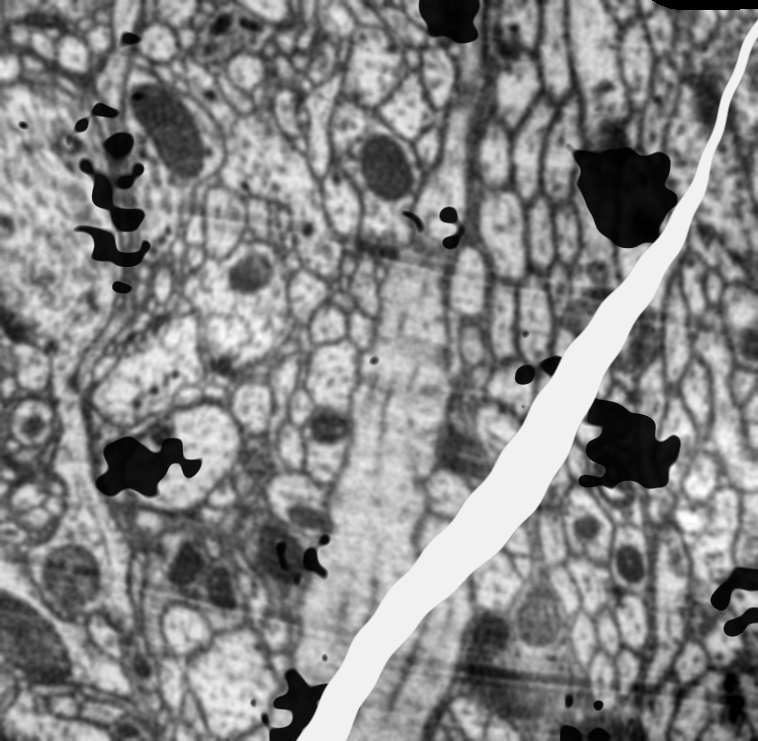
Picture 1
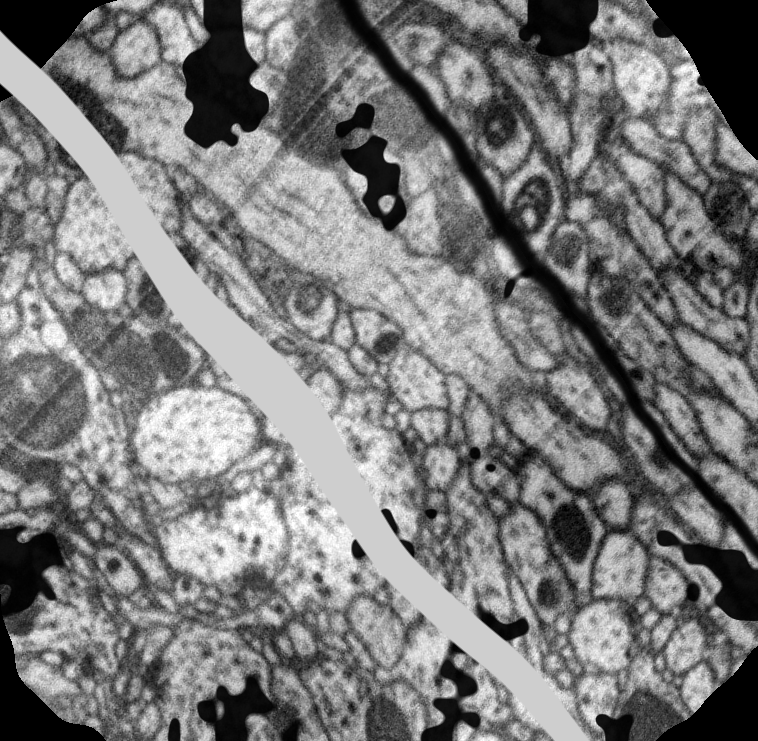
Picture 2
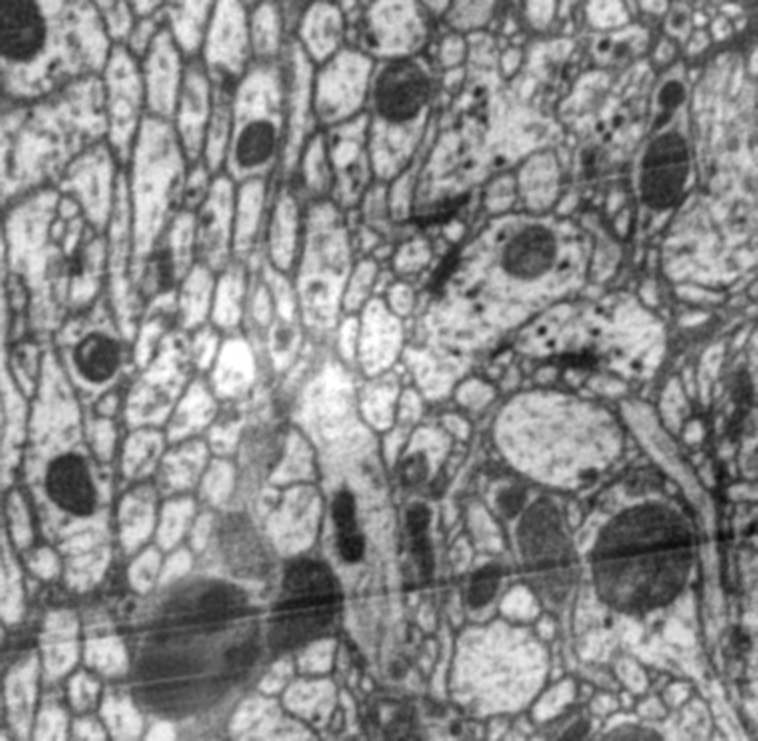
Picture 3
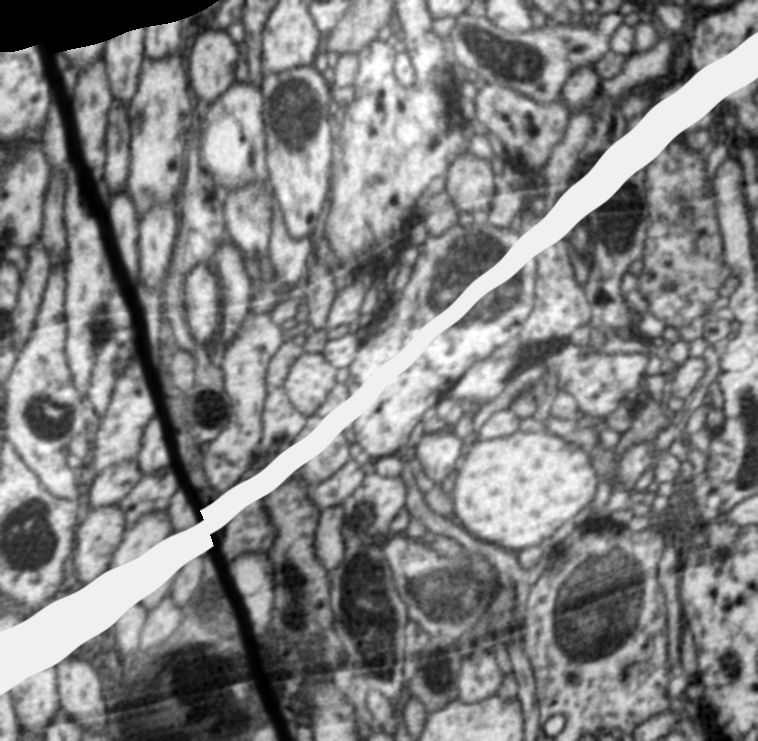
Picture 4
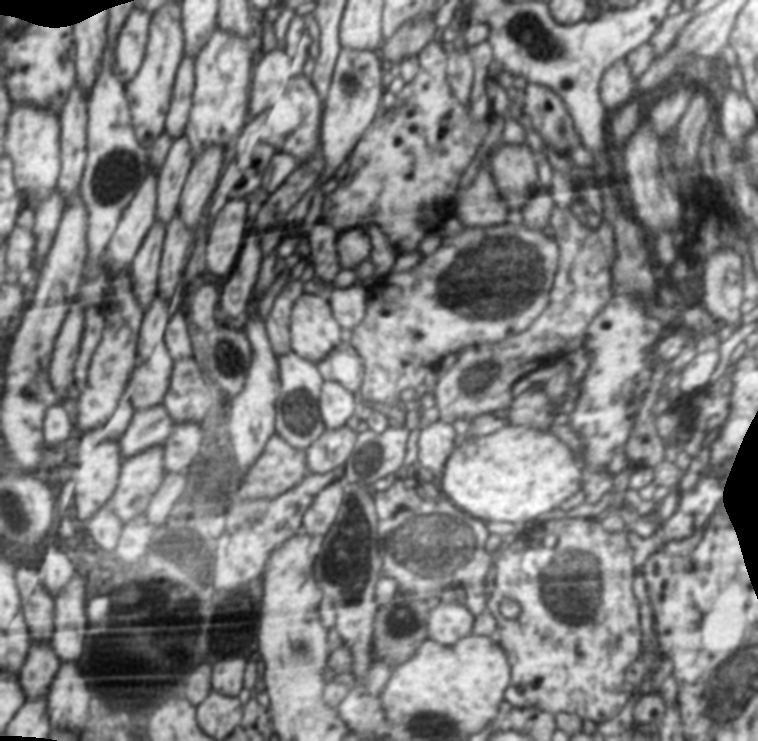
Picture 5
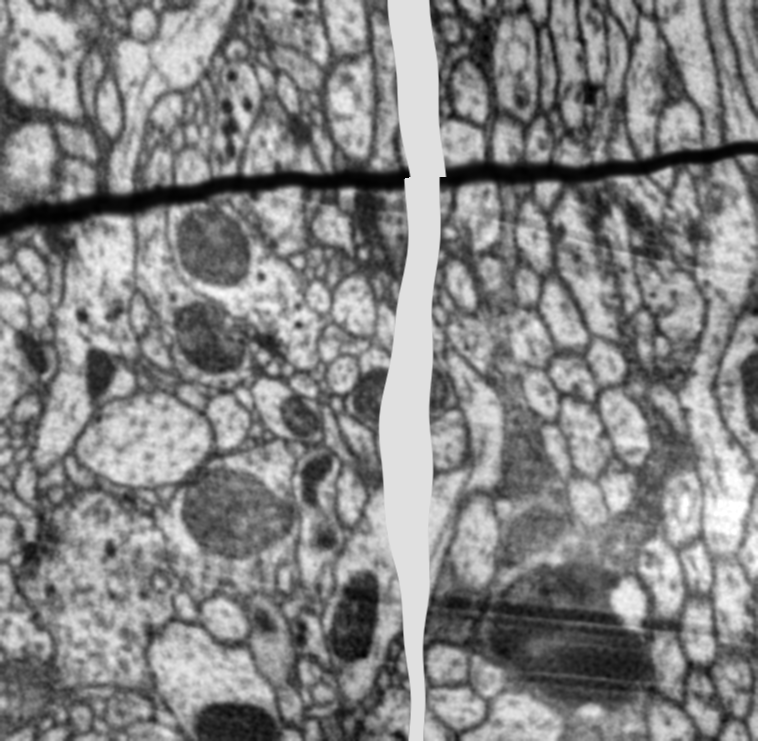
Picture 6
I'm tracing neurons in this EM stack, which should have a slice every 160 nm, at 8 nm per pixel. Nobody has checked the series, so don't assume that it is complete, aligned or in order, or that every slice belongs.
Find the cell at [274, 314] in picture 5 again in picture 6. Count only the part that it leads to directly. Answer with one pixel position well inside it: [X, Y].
[388, 332]

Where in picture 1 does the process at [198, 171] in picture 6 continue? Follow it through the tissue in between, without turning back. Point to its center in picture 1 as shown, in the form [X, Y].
[224, 220]

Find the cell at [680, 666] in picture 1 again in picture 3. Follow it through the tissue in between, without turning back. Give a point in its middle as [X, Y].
[45, 565]

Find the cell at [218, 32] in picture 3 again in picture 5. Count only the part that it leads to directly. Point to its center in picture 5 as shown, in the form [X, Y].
[199, 10]

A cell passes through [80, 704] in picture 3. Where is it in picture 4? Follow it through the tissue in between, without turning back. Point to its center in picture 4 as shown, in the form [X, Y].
[64, 739]

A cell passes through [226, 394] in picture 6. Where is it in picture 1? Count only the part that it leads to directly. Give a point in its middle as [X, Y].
[251, 406]

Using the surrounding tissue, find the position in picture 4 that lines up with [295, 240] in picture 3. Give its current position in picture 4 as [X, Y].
[211, 313]

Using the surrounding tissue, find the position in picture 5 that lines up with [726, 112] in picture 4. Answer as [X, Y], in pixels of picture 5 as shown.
[737, 65]

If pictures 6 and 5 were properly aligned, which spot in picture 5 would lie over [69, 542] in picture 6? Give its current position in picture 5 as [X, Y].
[594, 577]

